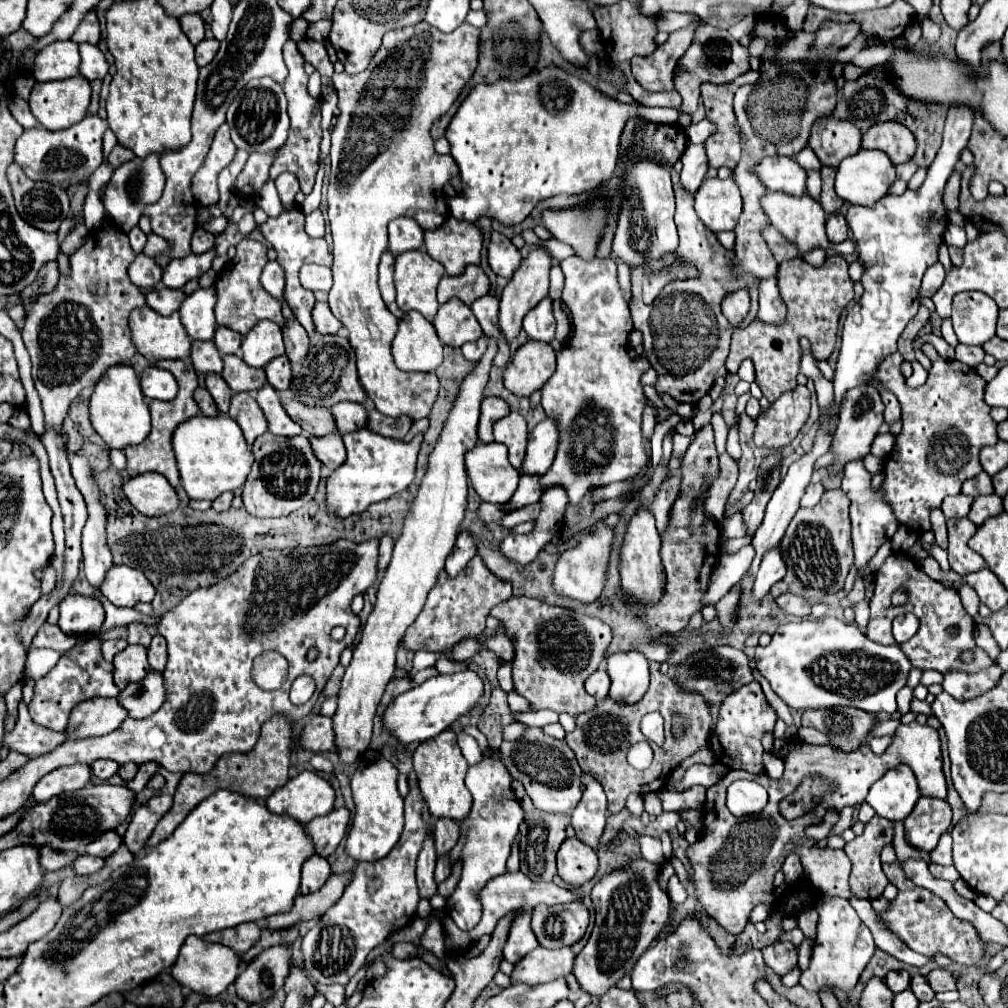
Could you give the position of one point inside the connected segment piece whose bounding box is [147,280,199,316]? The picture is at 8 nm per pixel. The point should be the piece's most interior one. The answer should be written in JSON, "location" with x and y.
{"location":[164,300]}

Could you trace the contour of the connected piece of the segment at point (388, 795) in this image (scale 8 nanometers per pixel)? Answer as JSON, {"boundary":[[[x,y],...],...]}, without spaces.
{"boundary":[[[367,750],[361,758],[361,766],[351,778],[353,798],[355,798],[355,816],[349,830],[349,840],[345,852],[359,860],[377,860],[387,856],[387,852],[397,844],[403,832],[403,798],[397,792],[397,768],[381,756],[377,750]]]}

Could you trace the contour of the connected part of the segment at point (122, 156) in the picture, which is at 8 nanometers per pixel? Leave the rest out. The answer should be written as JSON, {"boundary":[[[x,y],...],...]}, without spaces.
{"boundary":[[[117,144],[117,146],[111,150],[111,154],[107,156],[107,162],[109,162],[113,168],[117,168],[117,164],[123,164],[125,160],[131,160],[133,156],[135,156],[135,154],[133,154],[129,148]]]}

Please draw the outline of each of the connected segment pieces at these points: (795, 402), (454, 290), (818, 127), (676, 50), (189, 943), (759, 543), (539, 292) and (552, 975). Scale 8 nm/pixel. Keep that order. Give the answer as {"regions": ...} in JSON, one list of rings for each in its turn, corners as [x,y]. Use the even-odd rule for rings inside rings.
{"regions":[[[[797,386],[779,396],[767,410],[761,410],[755,424],[755,446],[759,448],[785,448],[799,434],[809,418],[809,390]]],[[[467,266],[463,274],[459,276],[443,276],[439,286],[437,286],[437,300],[439,304],[445,304],[449,298],[459,298],[463,300],[467,306],[473,304],[473,300],[485,296],[489,292],[489,278],[483,272],[481,266]]],[[[833,116],[821,118],[811,130],[809,146],[823,166],[837,168],[841,160],[861,150],[861,132],[845,120],[837,120]]],[[[697,24],[687,26],[685,30],[677,30],[669,34],[669,40],[649,56],[635,56],[631,60],[631,72],[633,78],[649,92],[667,92],[675,90],[673,78],[679,58],[685,54],[693,40]]],[[[189,936],[181,946],[177,962],[171,966],[171,974],[185,988],[191,988],[191,990],[195,990],[195,992],[199,992],[203,996],[219,996],[237,978],[239,960],[237,960],[237,954],[227,946],[209,944],[203,938]]],[[[819,428],[811,454],[803,454],[797,462],[793,462],[793,464],[789,466],[787,476],[781,480],[781,484],[779,484],[777,490],[773,492],[773,498],[771,498],[769,504],[767,504],[763,524],[757,528],[757,532],[755,532],[755,536],[753,536],[753,542],[751,542],[751,544],[753,544],[753,548],[755,548],[755,558],[753,558],[747,574],[757,576],[757,568],[759,568],[759,564],[761,564],[761,558],[765,556],[765,552],[769,552],[771,548],[775,548],[775,546],[781,542],[781,538],[783,538],[783,534],[785,534],[785,528],[789,526],[789,520],[791,520],[791,518],[795,516],[795,512],[799,510],[799,502],[801,502],[801,498],[803,498],[803,494],[805,494],[805,488],[809,486],[815,460],[817,460],[819,456],[823,456],[823,454],[829,450],[829,446],[831,446],[831,436],[829,436],[823,428]]],[[[535,250],[521,262],[521,268],[513,274],[511,282],[503,288],[501,308],[499,308],[499,332],[505,338],[505,342],[511,342],[511,340],[515,340],[519,336],[521,322],[523,322],[525,314],[535,304],[539,304],[539,300],[543,300],[547,296],[547,290],[549,290],[549,268],[551,268],[551,256],[545,250]]],[[[543,946],[529,952],[513,970],[511,980],[527,982],[527,984],[543,984],[547,980],[555,980],[559,976],[567,976],[573,972],[575,954],[571,946],[547,950]]]]}

